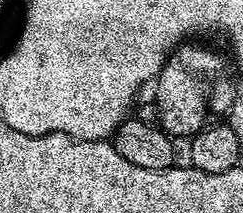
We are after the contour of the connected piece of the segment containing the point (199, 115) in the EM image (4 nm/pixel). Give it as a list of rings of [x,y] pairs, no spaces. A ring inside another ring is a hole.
[[[182,44],[169,56],[165,67],[157,73],[157,118],[160,126],[174,140],[188,140],[201,131],[206,125],[205,118],[205,81],[212,74],[221,70],[221,58],[205,46],[193,47],[193,44]]]

